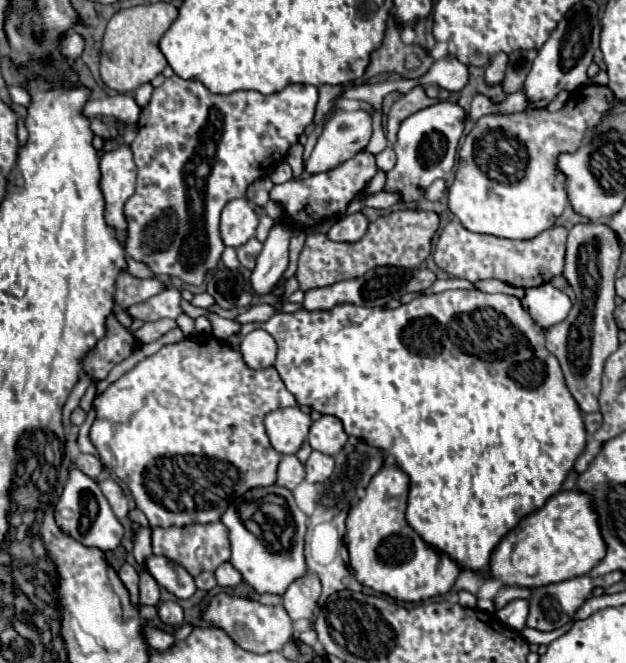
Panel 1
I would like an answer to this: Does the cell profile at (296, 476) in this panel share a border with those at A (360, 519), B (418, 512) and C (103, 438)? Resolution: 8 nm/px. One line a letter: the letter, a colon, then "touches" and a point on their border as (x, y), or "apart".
A: apart
B: apart
C: touches (276, 469)

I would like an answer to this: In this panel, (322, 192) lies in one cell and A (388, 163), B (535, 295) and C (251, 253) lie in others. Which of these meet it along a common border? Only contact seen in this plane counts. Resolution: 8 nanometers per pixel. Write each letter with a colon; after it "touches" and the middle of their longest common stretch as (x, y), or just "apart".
A: touches (375, 162)
B: apart
C: apart

